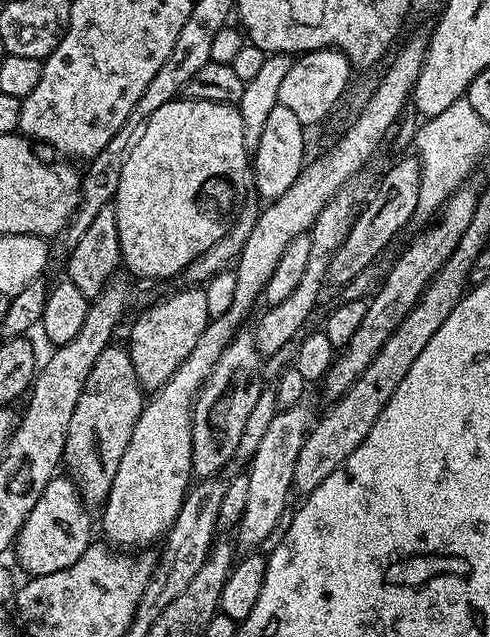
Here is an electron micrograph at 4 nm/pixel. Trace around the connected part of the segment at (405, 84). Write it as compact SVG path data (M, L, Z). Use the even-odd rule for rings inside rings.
M424 33L412 34L405 40L404 47L391 55L392 63L381 76L372 95L365 100L360 115L345 130L344 135L324 154L305 163L298 179L294 180L290 188L259 211L254 229L234 263L236 279L234 300L231 301L230 308L222 316L209 321L202 336L198 336L198 344L194 344L190 356L186 356L186 360L182 360L182 364L174 368L174 374L166 380L166 384L151 391L138 416L138 424L134 424L134 432L130 432L130 444L126 444L126 453L118 463L118 472L114 472L114 484L110 484L108 499L102 507L104 534L113 547L123 548L128 552L148 548L151 542L159 543L174 524L193 477L192 403L196 400L196 393L202 388L206 376L210 376L218 356L222 356L232 337L245 325L244 317L255 308L256 301L261 301L266 284L274 273L282 252L286 252L286 246L294 237L311 230L318 213L337 194L338 188L357 177L361 173L360 169L375 154L384 136L393 133L394 127L405 113L404 105L409 105L418 72L422 72L428 39L429 35Z

